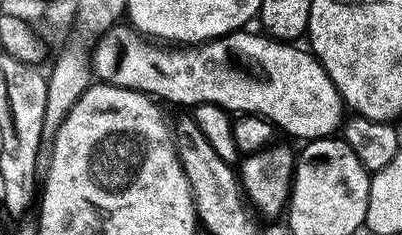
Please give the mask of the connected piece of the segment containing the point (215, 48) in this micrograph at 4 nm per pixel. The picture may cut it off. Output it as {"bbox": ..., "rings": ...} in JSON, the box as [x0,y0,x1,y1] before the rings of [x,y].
{"bbox":[92,23,348,143],"rings":[[[119,23],[95,40],[98,42],[94,45],[94,53],[92,49],[92,73],[99,82],[145,93],[167,106],[183,105],[186,111],[193,111],[199,105],[215,105],[231,115],[262,117],[272,122],[275,130],[282,132],[283,129],[288,136],[301,143],[334,137],[337,129],[339,132],[343,128],[348,110],[336,83],[332,83],[328,71],[324,71],[317,57],[305,48],[298,49],[302,47],[297,44],[275,41],[265,35],[257,37],[250,32],[233,33],[206,45],[170,48],[143,39],[129,24]]]}

